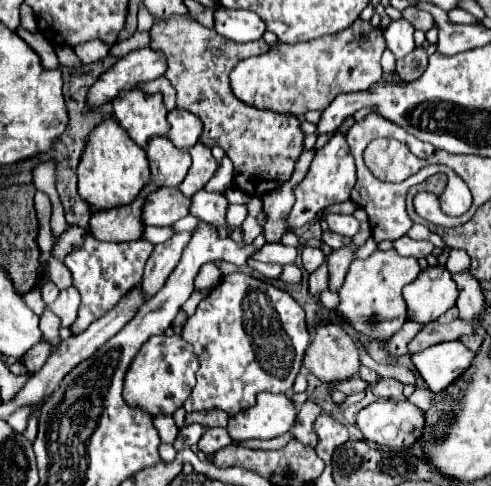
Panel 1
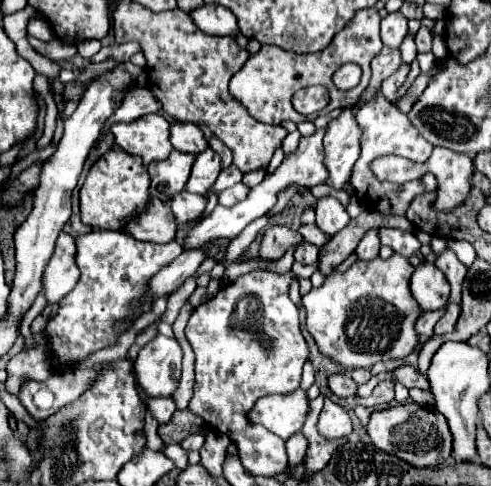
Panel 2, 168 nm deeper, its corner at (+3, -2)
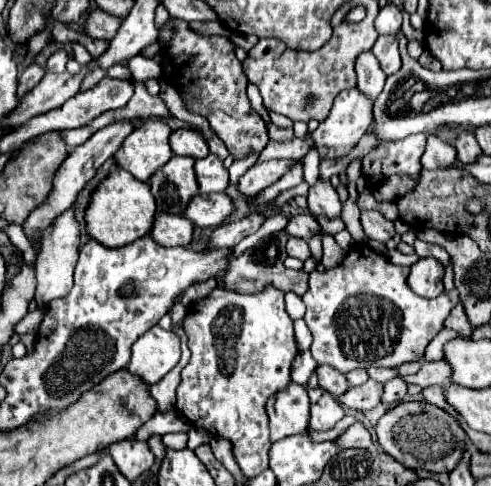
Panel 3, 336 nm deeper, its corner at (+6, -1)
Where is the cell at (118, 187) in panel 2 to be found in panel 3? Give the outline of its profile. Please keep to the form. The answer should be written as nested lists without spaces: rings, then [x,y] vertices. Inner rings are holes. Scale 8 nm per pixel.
[[[118,168],[106,180],[100,182],[92,194],[90,206],[86,210],[86,226],[90,238],[98,240],[106,248],[128,246],[130,242],[150,234],[156,216],[156,202],[150,194],[150,186],[132,178],[126,170]]]

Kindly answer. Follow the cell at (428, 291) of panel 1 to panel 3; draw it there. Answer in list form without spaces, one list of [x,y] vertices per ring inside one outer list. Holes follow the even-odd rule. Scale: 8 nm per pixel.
[[[420,258],[410,266],[408,286],[422,298],[436,298],[444,292],[444,266],[434,258]]]

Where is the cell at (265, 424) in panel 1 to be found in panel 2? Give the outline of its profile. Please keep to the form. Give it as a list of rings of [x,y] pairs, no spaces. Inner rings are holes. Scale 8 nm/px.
[[[297,389],[289,395],[261,397],[251,409],[249,421],[267,427],[281,439],[289,439],[303,427],[307,411],[309,411],[307,395],[303,389]]]

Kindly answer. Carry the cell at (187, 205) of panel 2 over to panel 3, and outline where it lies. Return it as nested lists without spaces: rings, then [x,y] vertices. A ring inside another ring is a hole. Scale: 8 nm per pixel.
[[[196,194],[188,208],[186,218],[200,228],[216,228],[220,226],[234,210],[232,198],[226,194]]]

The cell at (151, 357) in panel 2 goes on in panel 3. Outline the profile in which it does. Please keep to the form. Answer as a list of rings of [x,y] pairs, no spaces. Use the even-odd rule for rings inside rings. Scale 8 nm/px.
[[[152,326],[138,342],[132,346],[132,356],[128,370],[132,374],[138,374],[146,384],[156,384],[166,372],[170,372],[180,360],[180,338],[172,330],[162,330],[160,326]]]

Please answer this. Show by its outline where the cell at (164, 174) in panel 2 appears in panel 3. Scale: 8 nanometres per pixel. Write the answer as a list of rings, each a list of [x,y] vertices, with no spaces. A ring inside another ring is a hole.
[[[174,156],[162,170],[154,174],[150,188],[160,212],[184,216],[190,198],[198,194],[194,158]]]

